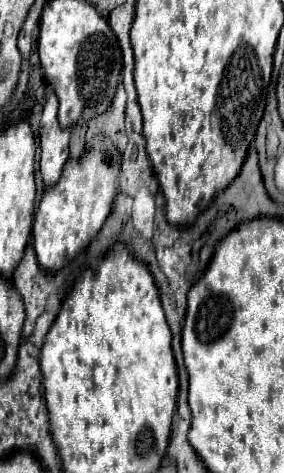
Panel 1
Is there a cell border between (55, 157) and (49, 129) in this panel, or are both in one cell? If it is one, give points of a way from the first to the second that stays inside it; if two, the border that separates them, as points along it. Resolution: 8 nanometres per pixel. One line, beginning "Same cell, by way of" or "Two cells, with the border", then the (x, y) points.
Same cell, by way of (57, 143)

